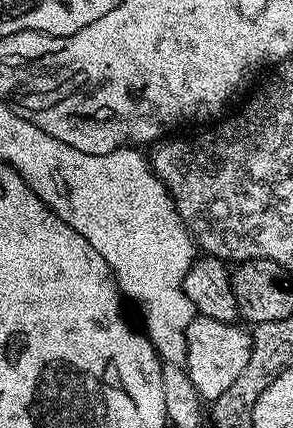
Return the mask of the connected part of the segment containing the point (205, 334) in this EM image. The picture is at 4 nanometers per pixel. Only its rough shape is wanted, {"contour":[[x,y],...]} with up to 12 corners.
{"contour":[[194,316],[183,366],[202,402],[235,383],[253,338]]}

